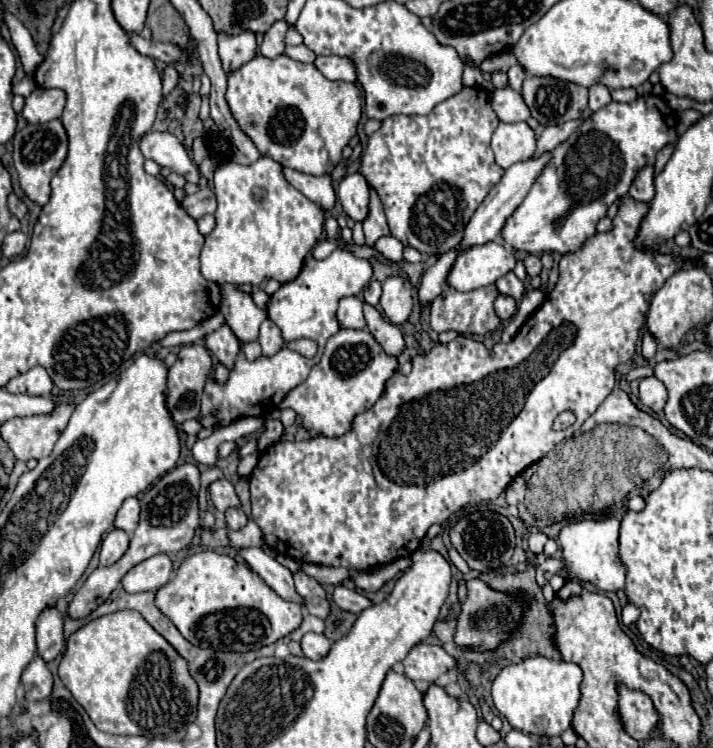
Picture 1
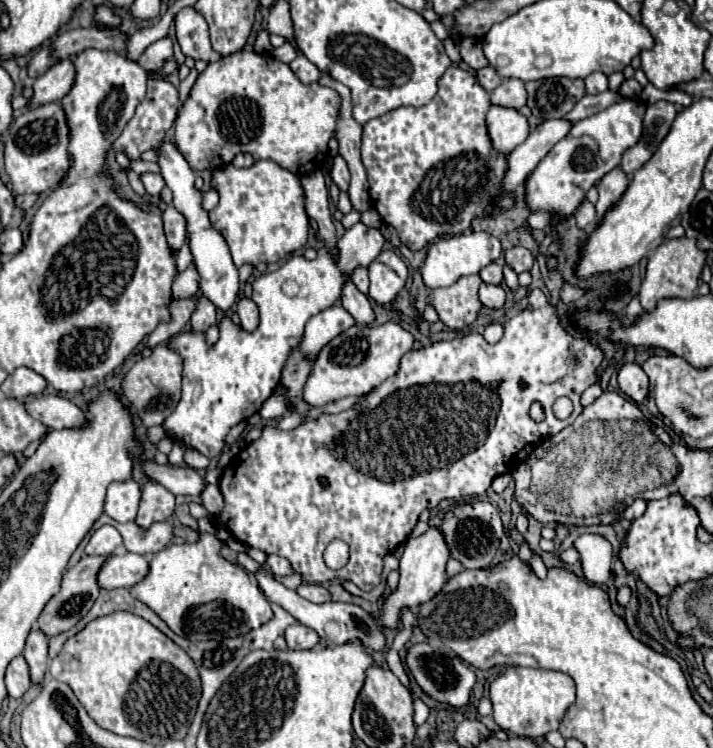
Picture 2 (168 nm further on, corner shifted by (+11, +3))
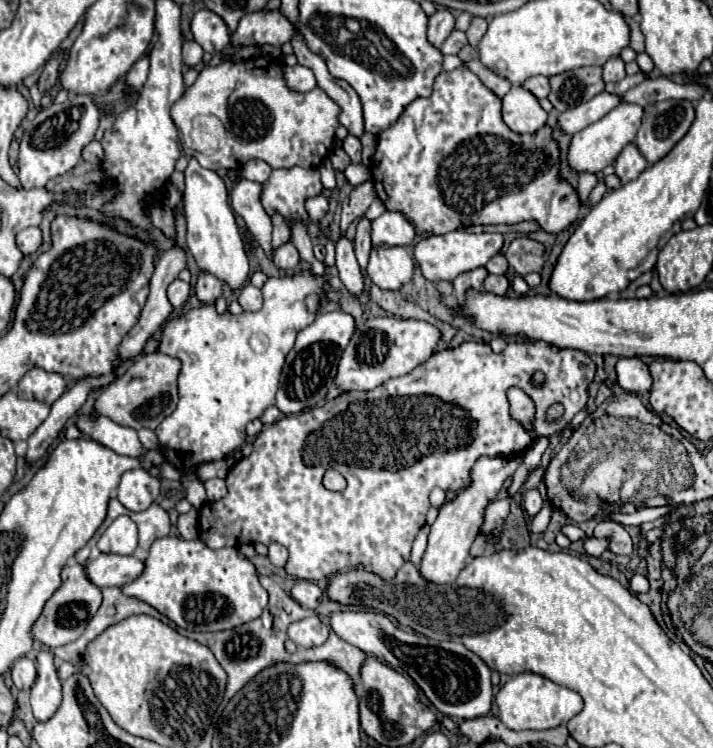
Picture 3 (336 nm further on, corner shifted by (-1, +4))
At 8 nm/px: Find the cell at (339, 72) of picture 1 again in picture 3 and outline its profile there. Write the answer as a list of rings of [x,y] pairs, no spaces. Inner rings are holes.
[[[286,66],[286,80],[288,84],[292,84],[292,88],[296,88],[298,92],[308,92],[316,86],[316,78],[314,72],[306,66]]]

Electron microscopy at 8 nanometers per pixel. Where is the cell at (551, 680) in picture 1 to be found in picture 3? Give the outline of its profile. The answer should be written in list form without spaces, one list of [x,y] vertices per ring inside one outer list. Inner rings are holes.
[[[522,672],[512,676],[496,694],[500,720],[512,730],[548,730],[560,724],[568,724],[582,710],[582,696],[566,686],[560,686],[540,674]]]

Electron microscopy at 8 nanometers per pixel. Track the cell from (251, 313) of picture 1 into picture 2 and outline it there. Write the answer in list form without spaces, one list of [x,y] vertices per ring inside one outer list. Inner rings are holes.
[[[164,143],[160,149],[160,169],[162,169],[162,177],[166,181],[166,185],[170,187],[174,201],[172,205],[176,207],[178,213],[184,215],[186,219],[186,231],[188,231],[188,245],[190,245],[190,253],[192,253],[192,261],[194,267],[200,275],[200,291],[204,297],[208,297],[216,307],[228,311],[236,297],[238,297],[238,289],[240,289],[240,281],[238,281],[238,269],[232,263],[232,255],[228,249],[226,239],[222,237],[220,231],[216,231],[212,227],[212,221],[208,217],[208,211],[202,207],[202,191],[194,185],[194,171],[190,169],[190,165],[186,163],[186,159],[182,157],[182,153],[172,145],[172,143]]]

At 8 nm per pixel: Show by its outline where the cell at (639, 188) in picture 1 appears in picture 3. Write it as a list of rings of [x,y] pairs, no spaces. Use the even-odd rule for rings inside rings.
[[[664,100],[644,108],[642,126],[636,134],[636,146],[648,164],[664,158],[672,146],[688,132],[694,120],[694,108],[688,100]]]

